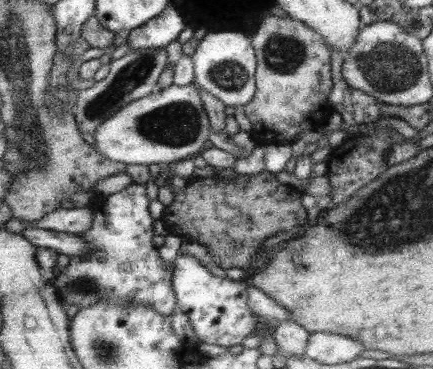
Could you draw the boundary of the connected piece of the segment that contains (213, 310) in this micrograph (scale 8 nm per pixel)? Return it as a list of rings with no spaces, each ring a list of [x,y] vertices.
[[[178,252],[173,267],[174,290],[178,294],[179,307],[188,315],[198,341],[230,347],[239,345],[247,335],[255,331],[255,317],[247,305],[249,287],[245,280],[233,281],[215,276],[189,252]]]

